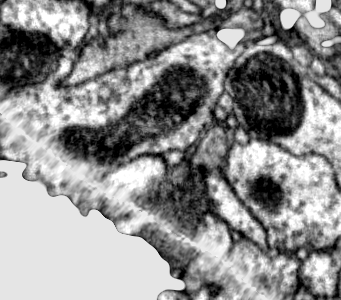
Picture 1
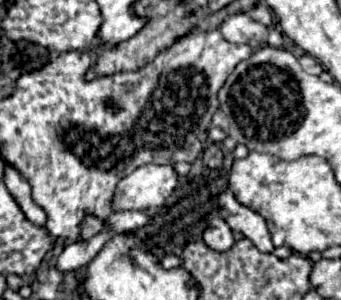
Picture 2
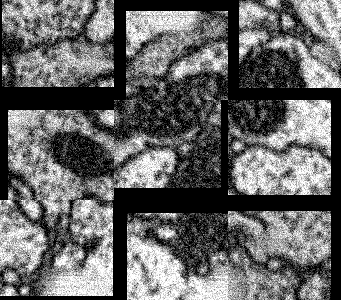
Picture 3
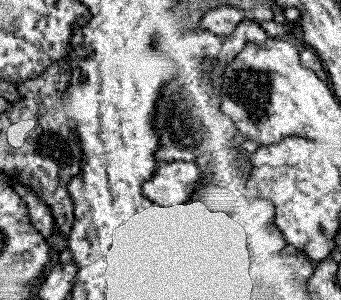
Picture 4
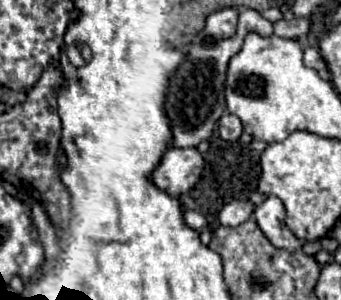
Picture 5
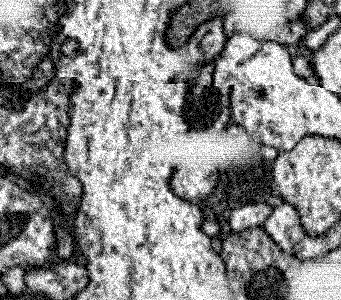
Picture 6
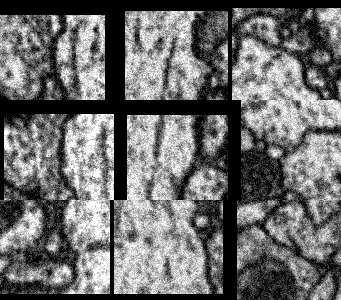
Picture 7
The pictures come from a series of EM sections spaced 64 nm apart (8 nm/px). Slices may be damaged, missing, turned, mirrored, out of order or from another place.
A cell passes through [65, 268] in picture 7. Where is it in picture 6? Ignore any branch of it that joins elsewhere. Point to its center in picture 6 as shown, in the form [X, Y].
[62, 283]

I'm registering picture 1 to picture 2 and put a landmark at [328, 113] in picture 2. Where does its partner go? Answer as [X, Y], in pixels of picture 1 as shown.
[320, 111]

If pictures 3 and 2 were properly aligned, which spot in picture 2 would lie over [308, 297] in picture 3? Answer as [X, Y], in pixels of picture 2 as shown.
[321, 284]

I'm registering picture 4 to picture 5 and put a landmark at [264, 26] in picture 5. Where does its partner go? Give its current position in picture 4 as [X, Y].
[259, 28]

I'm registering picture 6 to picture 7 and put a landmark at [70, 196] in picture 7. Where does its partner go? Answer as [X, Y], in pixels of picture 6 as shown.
[76, 184]

